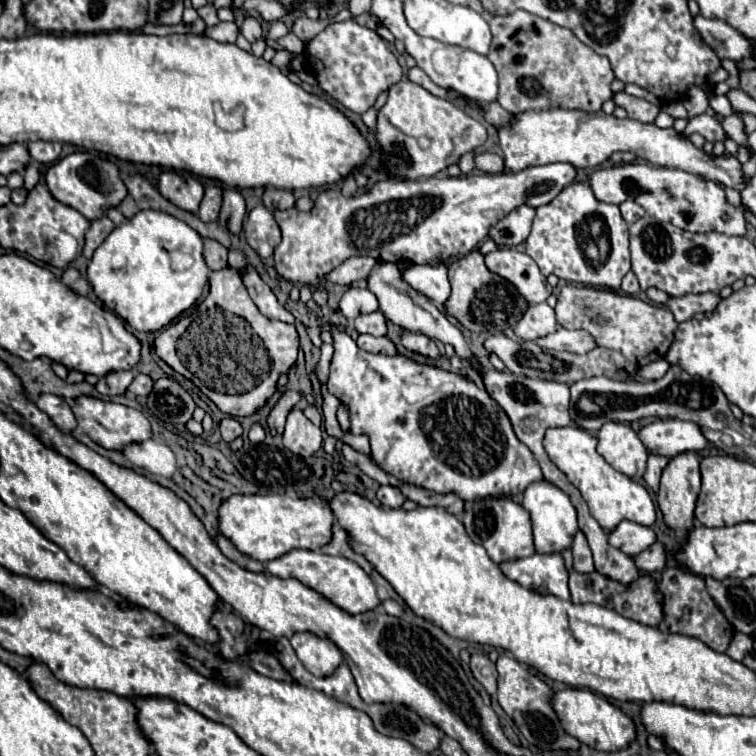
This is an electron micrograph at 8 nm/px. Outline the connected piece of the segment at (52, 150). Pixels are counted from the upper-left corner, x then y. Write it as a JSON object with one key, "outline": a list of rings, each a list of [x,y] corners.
{"outline":[[[36,140],[36,142],[28,142],[28,152],[30,156],[40,162],[40,164],[50,164],[60,156],[62,144],[58,144],[58,152],[56,152],[56,144],[54,142],[44,142],[44,140]]]}

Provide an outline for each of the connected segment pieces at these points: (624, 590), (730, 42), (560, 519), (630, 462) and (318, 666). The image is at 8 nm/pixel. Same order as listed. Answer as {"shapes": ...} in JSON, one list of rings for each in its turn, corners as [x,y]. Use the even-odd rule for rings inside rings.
{"shapes":[[[[576,570],[570,572],[570,594],[572,594],[572,602],[574,604],[584,604],[584,602],[592,602],[604,608],[612,608],[618,614],[636,620],[640,624],[646,626],[658,626],[662,622],[662,600],[664,596],[658,590],[658,584],[652,576],[648,574],[640,574],[632,584],[622,584],[618,580],[612,580],[600,572],[590,572],[590,574],[580,574]]],[[[694,16],[694,26],[702,36],[702,42],[710,46],[718,58],[730,58],[738,62],[742,58],[748,58],[754,50],[754,44],[738,30],[730,28],[724,20],[708,20],[704,16]]],[[[542,480],[536,484],[530,484],[524,492],[524,502],[522,506],[528,510],[530,518],[532,518],[532,526],[534,526],[534,544],[536,544],[536,552],[538,554],[562,554],[566,548],[570,548],[574,534],[578,530],[578,522],[576,522],[576,510],[570,502],[570,498],[556,488],[554,484]]],[[[622,422],[604,424],[598,430],[598,452],[618,472],[640,480],[646,472],[648,452],[638,440],[636,432]]],[[[310,632],[294,634],[290,638],[290,644],[292,644],[298,660],[302,662],[302,666],[318,678],[326,678],[326,676],[334,674],[336,668],[344,662],[342,654],[338,652],[338,648],[332,640],[318,638]]]]}

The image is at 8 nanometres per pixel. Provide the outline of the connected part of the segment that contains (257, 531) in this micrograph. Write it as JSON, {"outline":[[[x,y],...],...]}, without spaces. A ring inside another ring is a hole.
{"outline":[[[234,494],[218,508],[218,534],[226,536],[242,554],[270,562],[294,548],[320,550],[332,538],[334,514],[322,498],[288,498],[284,494]]]}

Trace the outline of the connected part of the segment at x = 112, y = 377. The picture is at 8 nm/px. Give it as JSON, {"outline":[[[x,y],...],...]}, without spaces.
{"outline":[[[116,370],[116,372],[108,372],[106,376],[102,376],[96,384],[96,390],[102,394],[102,396],[118,396],[118,394],[124,394],[126,388],[130,386],[134,378],[134,372],[132,370]]]}

